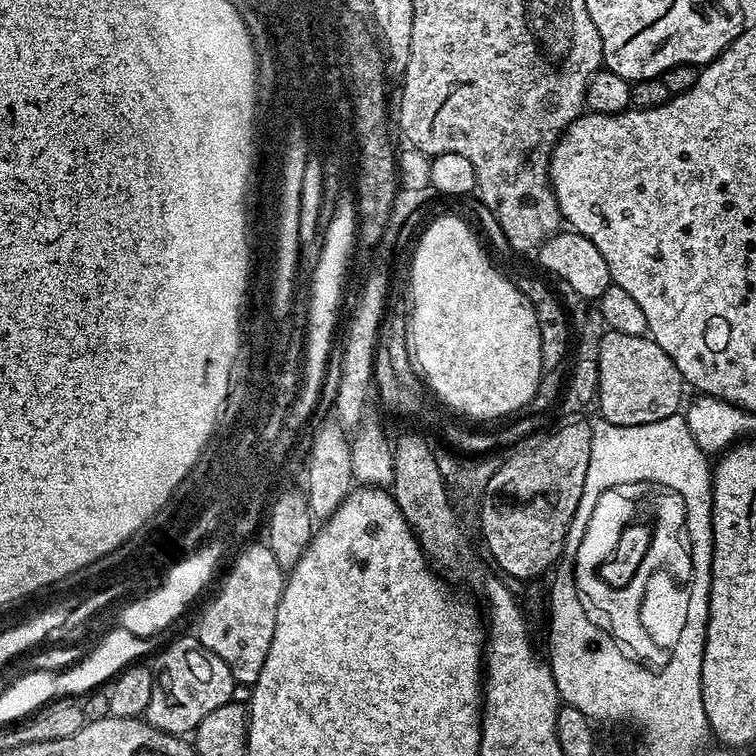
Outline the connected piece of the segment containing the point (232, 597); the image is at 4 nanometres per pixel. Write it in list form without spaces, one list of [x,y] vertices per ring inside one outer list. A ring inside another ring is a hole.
[[[267,543],[252,544],[232,564],[220,593],[208,604],[208,609],[200,616],[200,632],[198,639],[206,650],[218,654],[226,666],[230,666],[230,674],[237,685],[251,686],[258,682],[258,674],[262,674],[262,665],[266,662],[266,654],[270,654],[270,642],[274,642],[274,622],[278,618],[278,602],[284,593],[286,572],[280,568],[274,554]]]

